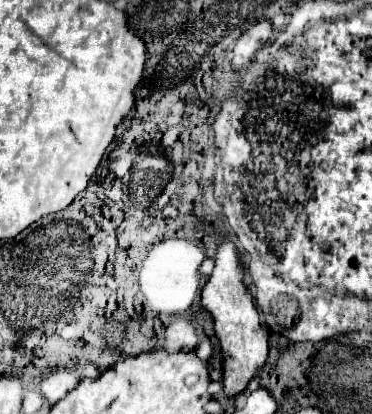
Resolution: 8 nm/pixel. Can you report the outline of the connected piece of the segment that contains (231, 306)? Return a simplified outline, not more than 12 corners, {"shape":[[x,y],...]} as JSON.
{"shape":[[222,241],[202,309],[220,341],[226,397],[268,359],[268,329]]}

